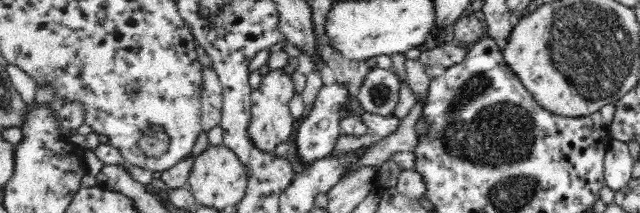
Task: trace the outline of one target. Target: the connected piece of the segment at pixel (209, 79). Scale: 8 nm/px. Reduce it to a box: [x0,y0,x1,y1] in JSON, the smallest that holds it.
[201,68,223,131]

